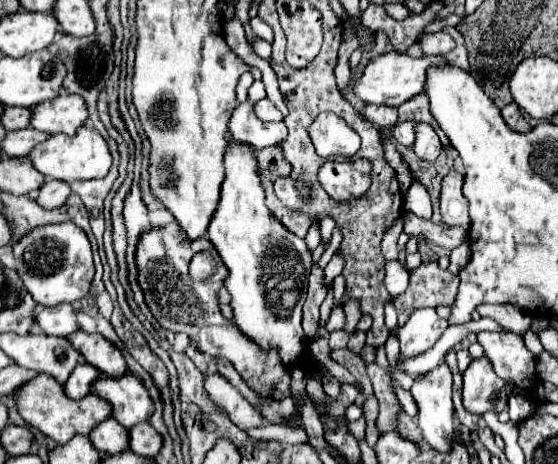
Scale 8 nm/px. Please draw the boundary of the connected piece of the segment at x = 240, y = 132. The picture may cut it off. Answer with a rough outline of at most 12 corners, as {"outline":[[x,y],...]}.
{"outline":[[254,80],[228,122],[230,136],[262,150],[288,134],[284,122],[262,122],[252,106],[266,96]]}

